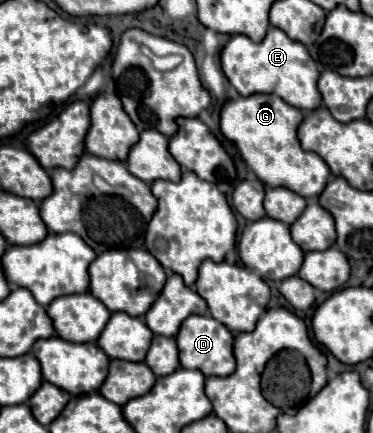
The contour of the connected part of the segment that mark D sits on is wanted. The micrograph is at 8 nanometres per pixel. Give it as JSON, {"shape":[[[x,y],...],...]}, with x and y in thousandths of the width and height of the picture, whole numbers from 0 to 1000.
{"shape":[[[507,730],[501,739],[491,739],[469,785],[475,785],[475,804],[480,804],[485,850],[534,855],[550,868],[614,868],[630,855],[625,771],[576,734],[566,734],[566,730]]]}

